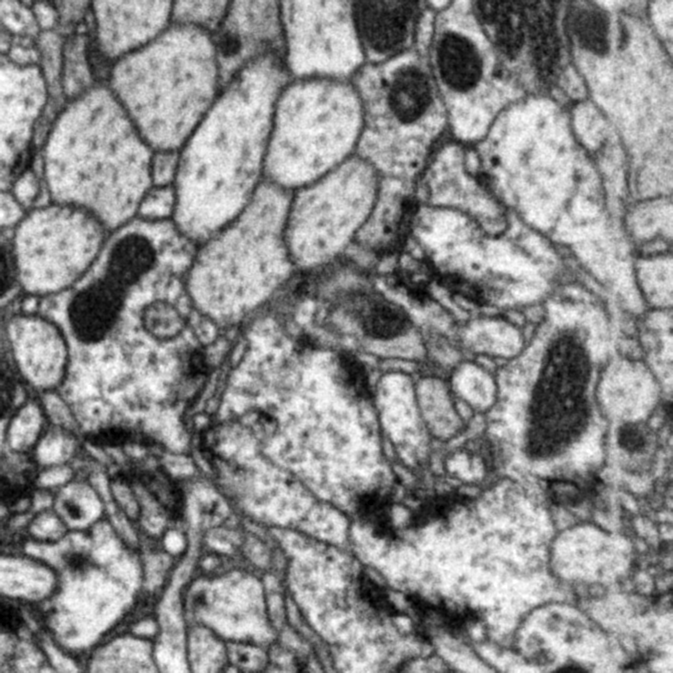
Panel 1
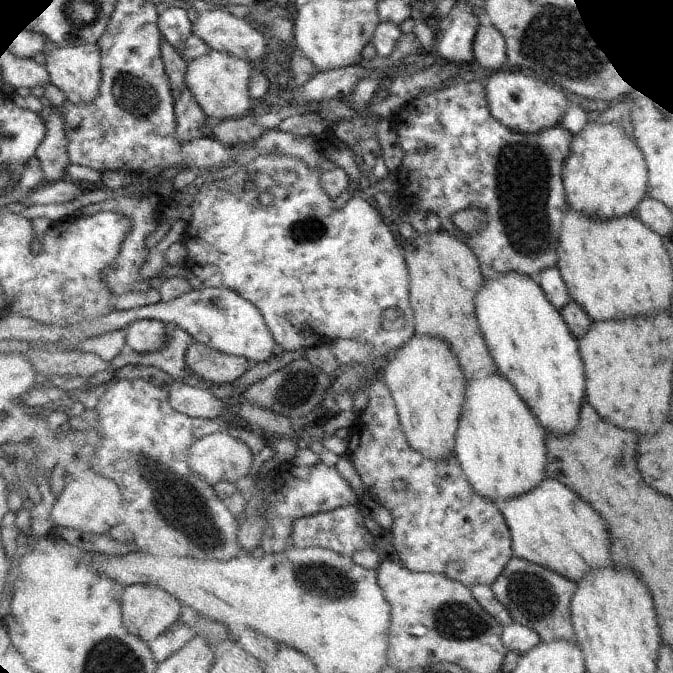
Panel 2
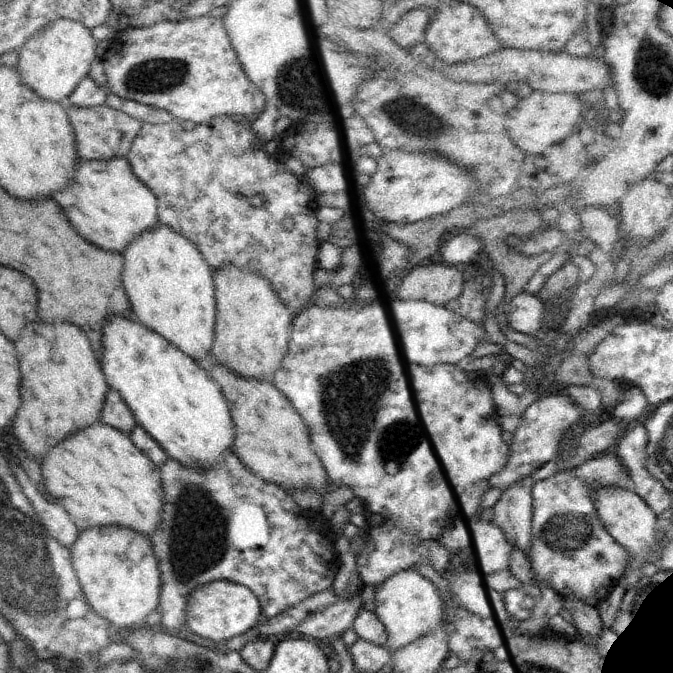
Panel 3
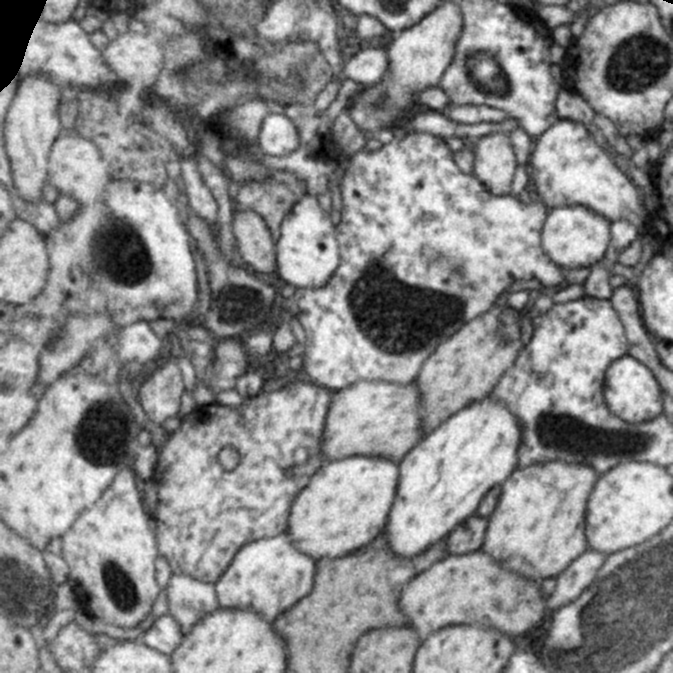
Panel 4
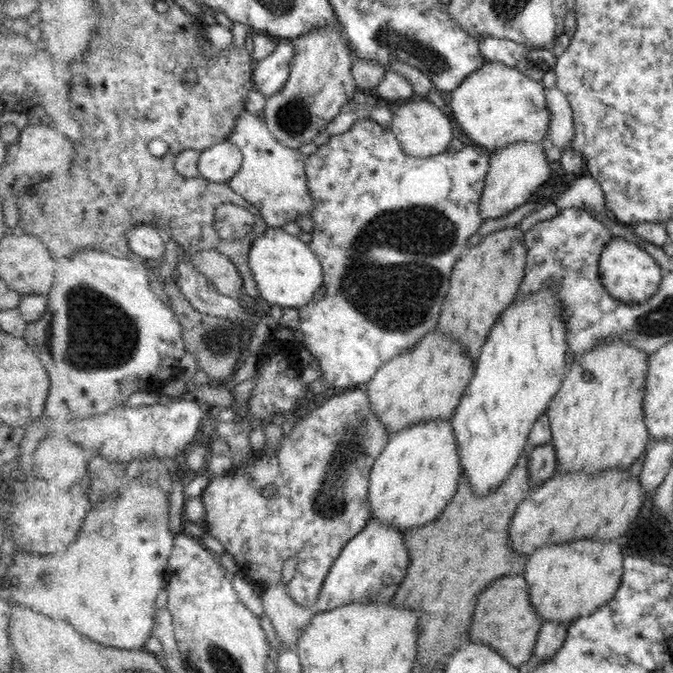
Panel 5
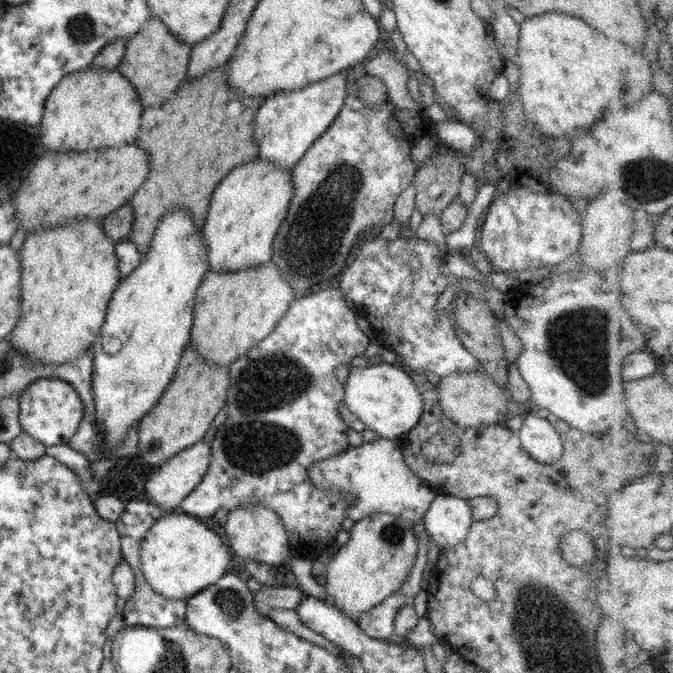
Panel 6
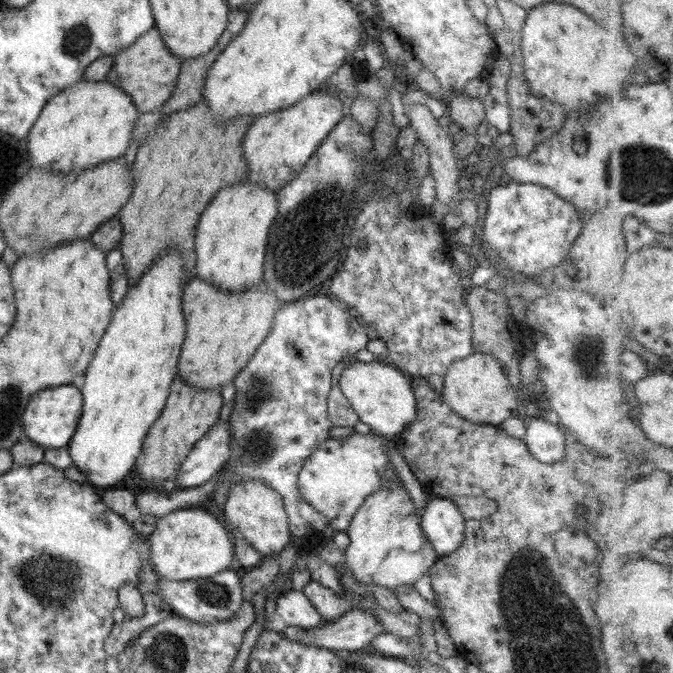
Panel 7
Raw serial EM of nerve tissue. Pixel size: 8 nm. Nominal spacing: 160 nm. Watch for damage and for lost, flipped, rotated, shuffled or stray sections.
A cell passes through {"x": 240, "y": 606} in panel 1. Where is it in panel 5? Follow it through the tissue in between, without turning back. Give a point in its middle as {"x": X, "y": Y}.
{"x": 423, "y": 129}

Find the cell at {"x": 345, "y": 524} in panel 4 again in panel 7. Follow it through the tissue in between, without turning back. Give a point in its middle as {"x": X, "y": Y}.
{"x": 229, "y": 241}

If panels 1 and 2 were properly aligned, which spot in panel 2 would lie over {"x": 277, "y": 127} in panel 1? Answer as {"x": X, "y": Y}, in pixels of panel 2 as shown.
{"x": 528, "y": 440}

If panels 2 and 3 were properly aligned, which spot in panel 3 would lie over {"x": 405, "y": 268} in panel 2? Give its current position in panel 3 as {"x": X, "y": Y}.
{"x": 290, "y": 416}

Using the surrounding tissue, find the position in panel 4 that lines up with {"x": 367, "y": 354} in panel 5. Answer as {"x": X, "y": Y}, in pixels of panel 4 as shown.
{"x": 359, "y": 364}

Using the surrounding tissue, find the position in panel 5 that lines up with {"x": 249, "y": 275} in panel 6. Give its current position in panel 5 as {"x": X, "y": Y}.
{"x": 424, "y": 398}

